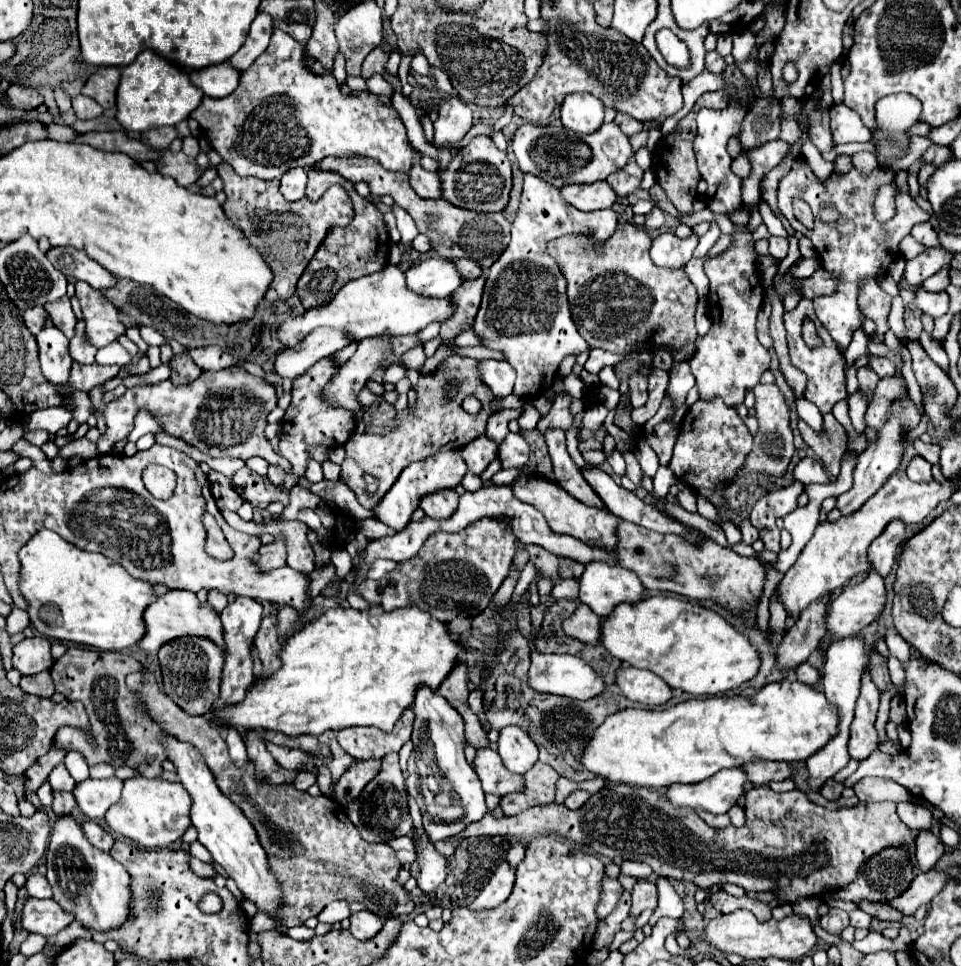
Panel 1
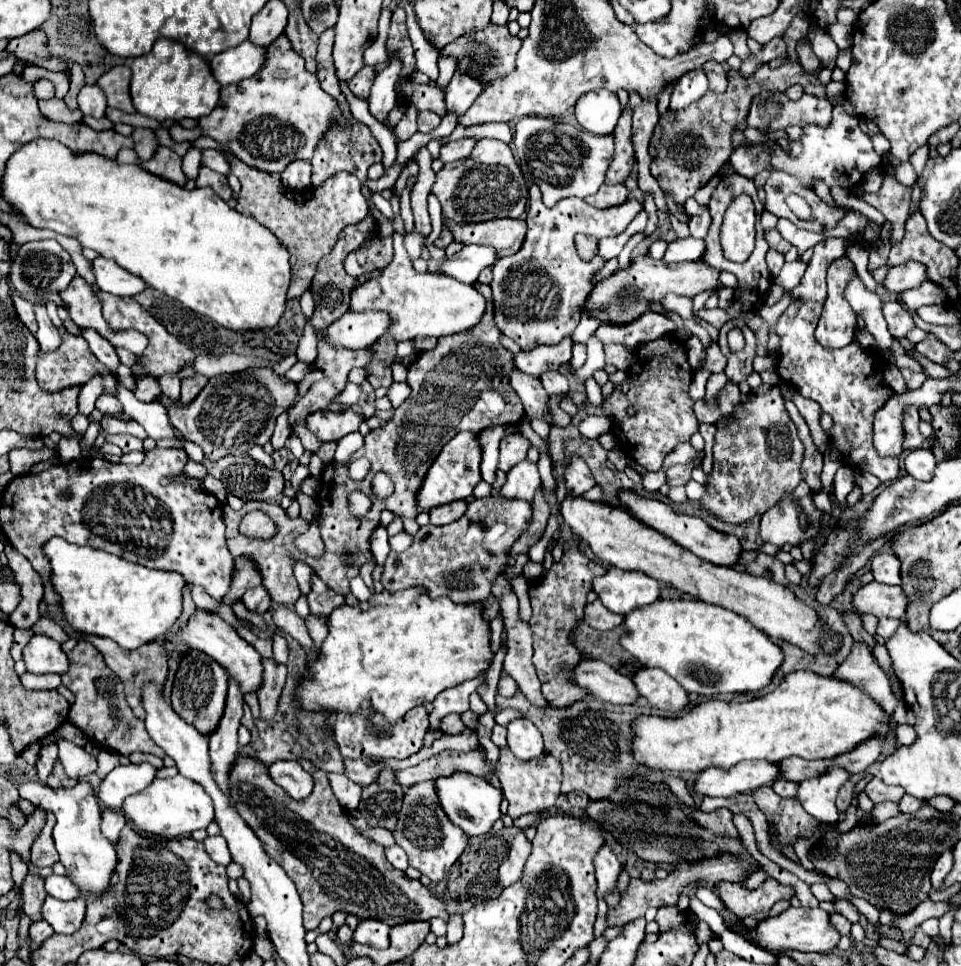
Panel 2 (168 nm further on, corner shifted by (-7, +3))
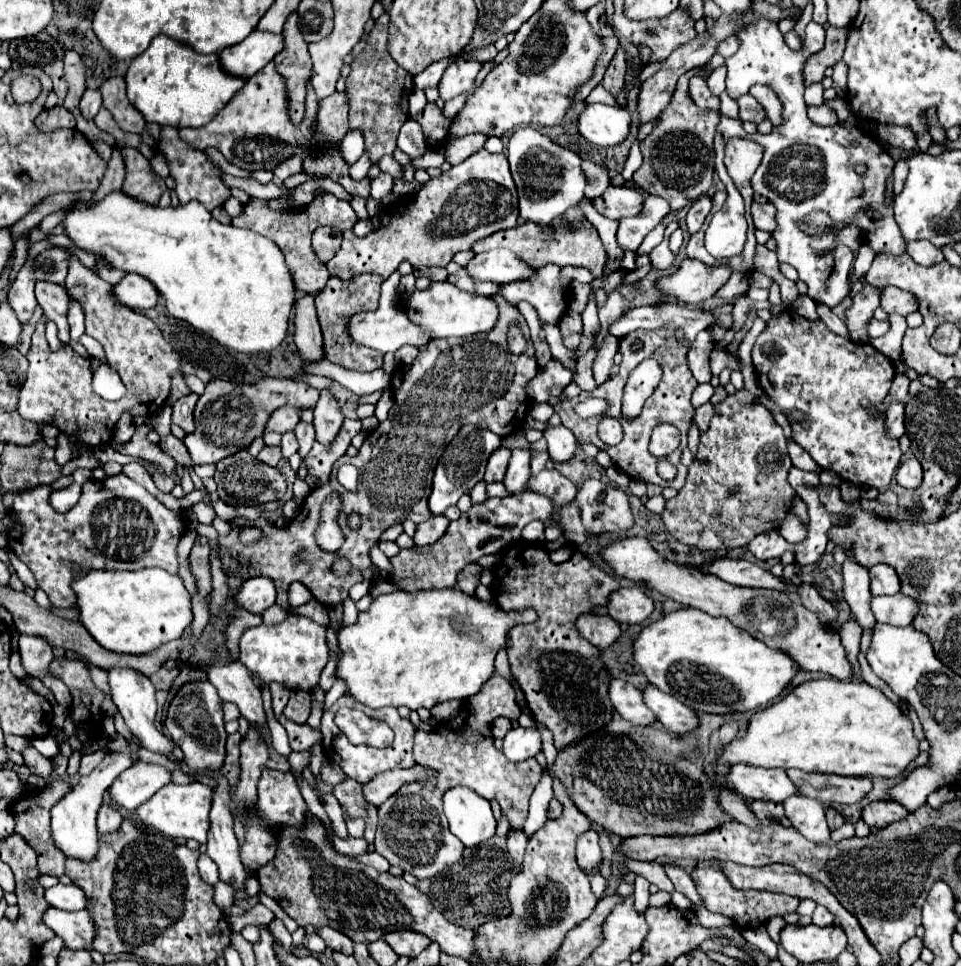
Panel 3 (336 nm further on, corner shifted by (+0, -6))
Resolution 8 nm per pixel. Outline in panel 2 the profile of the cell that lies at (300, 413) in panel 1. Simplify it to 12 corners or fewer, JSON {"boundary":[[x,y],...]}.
{"boundary":[[313,412],[305,426],[321,442],[339,442],[361,418],[341,412]]}

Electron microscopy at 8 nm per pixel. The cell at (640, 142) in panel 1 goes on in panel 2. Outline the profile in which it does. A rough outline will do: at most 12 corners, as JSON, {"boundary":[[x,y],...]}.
{"boundary":[[631,110],[615,128],[615,156],[605,182],[623,184],[633,172]]}

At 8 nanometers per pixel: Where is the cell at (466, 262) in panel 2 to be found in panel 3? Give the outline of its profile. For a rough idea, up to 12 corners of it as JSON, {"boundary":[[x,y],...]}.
{"boundary":[[512,251],[476,255],[466,271],[478,281],[532,279],[534,267]]}

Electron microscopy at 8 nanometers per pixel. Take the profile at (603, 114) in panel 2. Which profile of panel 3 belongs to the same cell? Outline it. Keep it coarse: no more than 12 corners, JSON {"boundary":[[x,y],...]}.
{"boundary":[[586,105],[578,133],[598,147],[614,147],[630,133],[630,111]]}

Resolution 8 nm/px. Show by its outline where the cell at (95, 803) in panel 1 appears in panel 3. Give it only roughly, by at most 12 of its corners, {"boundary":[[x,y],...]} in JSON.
{"boundary":[[138,761],[110,787],[134,811],[170,781],[166,767]]}

